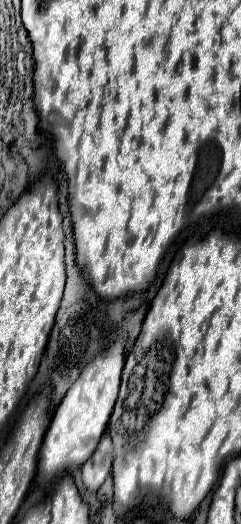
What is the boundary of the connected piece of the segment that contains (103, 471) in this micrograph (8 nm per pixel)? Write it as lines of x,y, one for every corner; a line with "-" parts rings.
104,433
104,437
100,439
96,453
82,465
82,481
84,487
88,491
98,491
104,483
104,479
110,475
112,471
112,441
110,435

